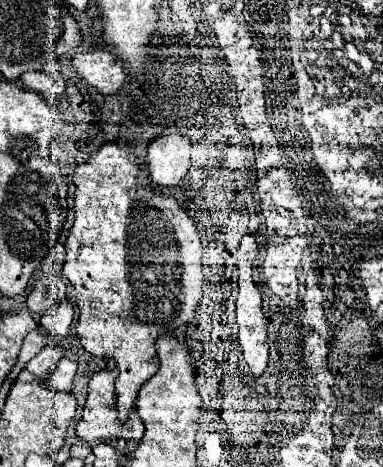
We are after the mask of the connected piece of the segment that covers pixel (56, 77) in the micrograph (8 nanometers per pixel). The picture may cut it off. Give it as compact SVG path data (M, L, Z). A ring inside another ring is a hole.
M26 72L20 76L22 84L38 94L46 94L51 98L59 97L66 90L66 80L62 74L46 74L46 72Z

